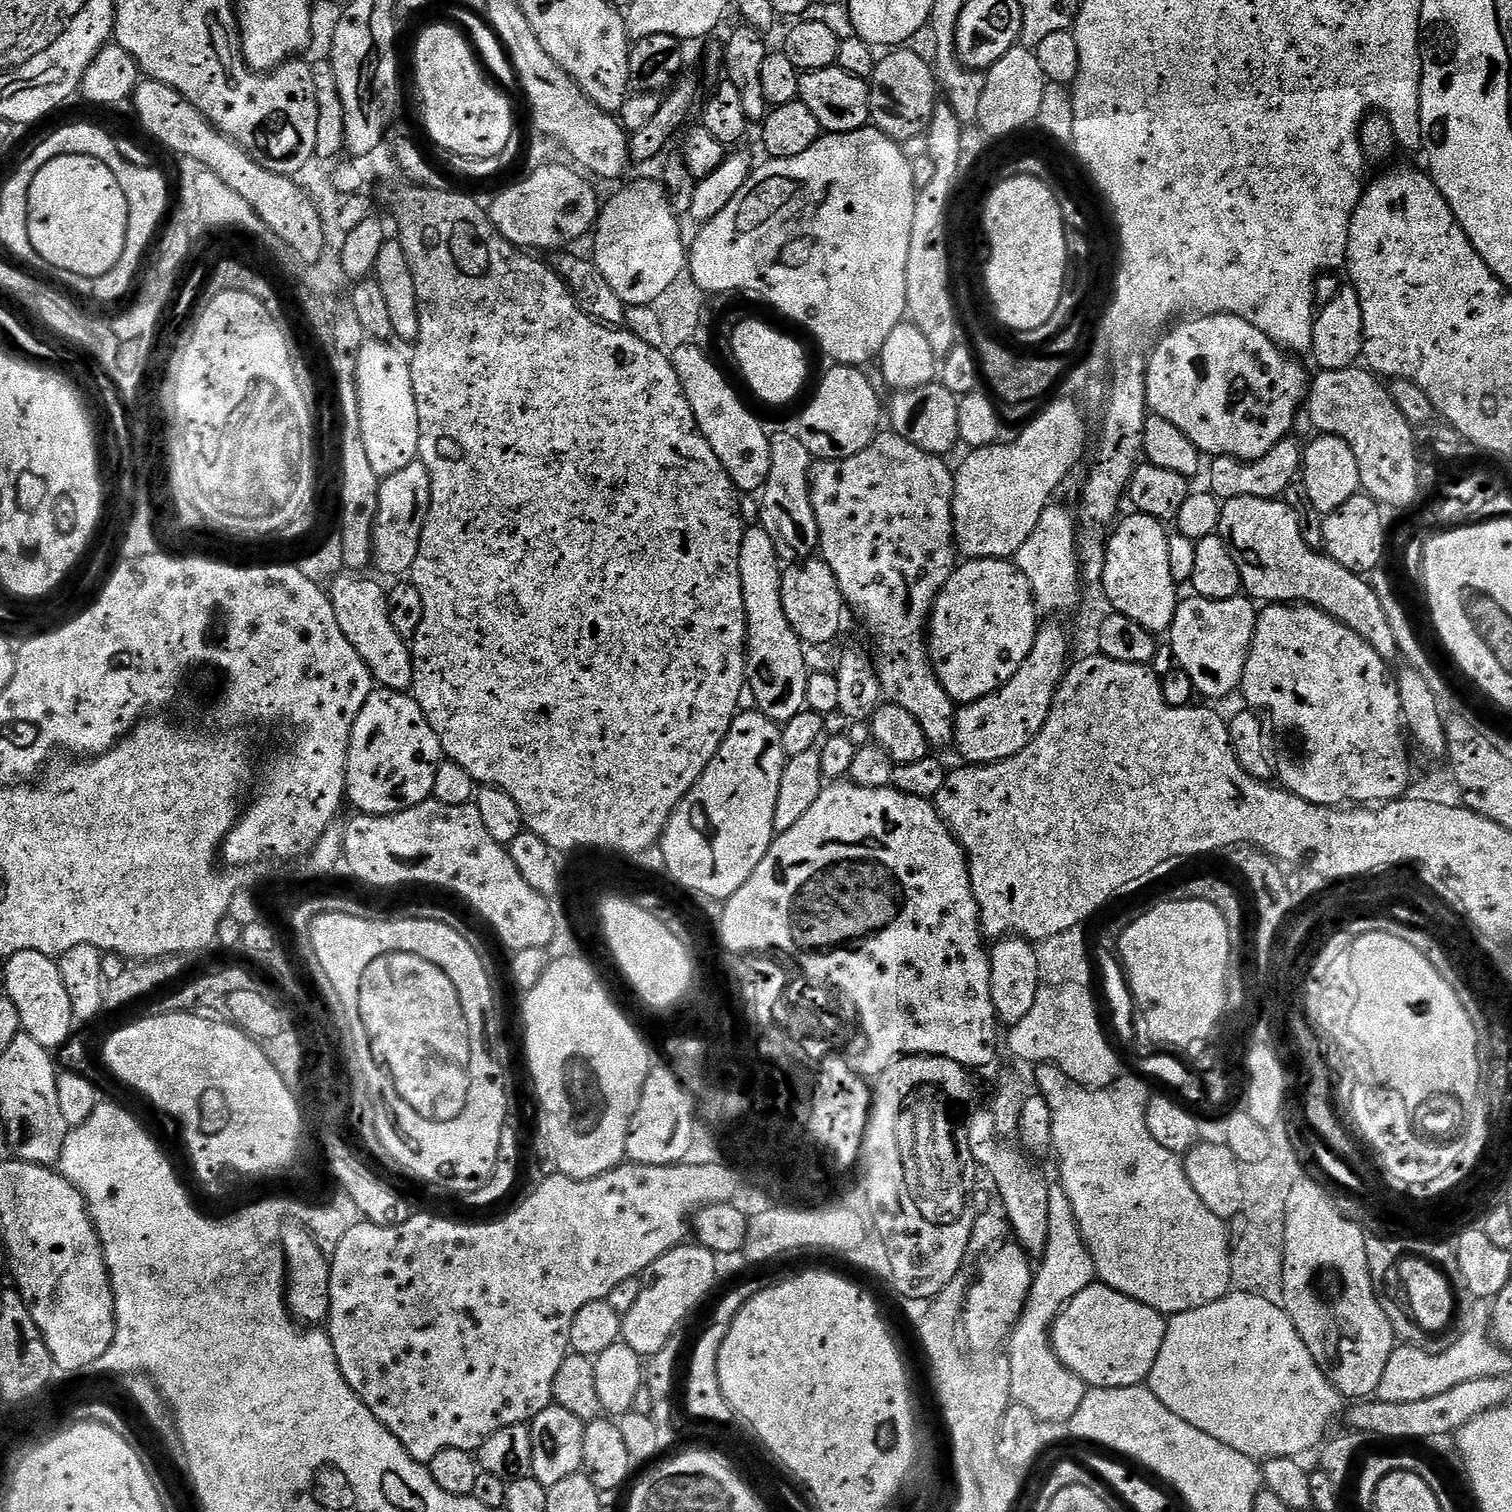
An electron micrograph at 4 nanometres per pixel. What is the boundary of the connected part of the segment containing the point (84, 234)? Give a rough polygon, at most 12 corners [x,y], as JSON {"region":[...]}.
{"region":[[102,162],[34,174],[28,233],[49,269],[89,278],[122,258],[126,194]]}

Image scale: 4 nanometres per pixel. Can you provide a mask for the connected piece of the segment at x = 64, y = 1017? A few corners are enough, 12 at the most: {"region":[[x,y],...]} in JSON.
{"region":[[22,950],[3,965],[3,991],[23,1035],[58,1050],[74,1035],[53,957]]}

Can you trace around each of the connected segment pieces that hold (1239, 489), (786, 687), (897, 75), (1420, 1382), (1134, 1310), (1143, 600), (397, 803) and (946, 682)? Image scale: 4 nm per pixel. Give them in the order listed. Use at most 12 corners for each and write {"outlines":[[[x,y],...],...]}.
{"outlines":[[[1278,442],[1257,460],[1207,465],[1213,496],[1283,497],[1302,472],[1302,444]],[[742,538],[746,681],[737,711],[805,711],[806,645],[782,606],[782,561]],[[911,47],[877,59],[871,123],[923,133],[938,103],[933,65]],[[1466,1301],[1464,1332],[1442,1354],[1395,1347],[1376,1391],[1384,1402],[1437,1397],[1495,1377],[1484,1342],[1491,1301]],[[1107,1286],[1056,1317],[1052,1349],[1092,1388],[1143,1385],[1166,1320]],[[1133,511],[1111,529],[1113,613],[1150,633],[1174,622],[1170,532]],[[373,687],[350,734],[347,799],[389,816],[431,797],[422,706]],[[965,559],[930,617],[960,706],[1000,691],[1036,641],[1011,559]]]}

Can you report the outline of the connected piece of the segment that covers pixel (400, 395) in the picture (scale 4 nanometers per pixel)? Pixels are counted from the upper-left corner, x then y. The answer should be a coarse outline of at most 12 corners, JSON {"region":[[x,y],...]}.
{"region":[[365,339],[362,439],[383,478],[420,455],[407,355]]}

